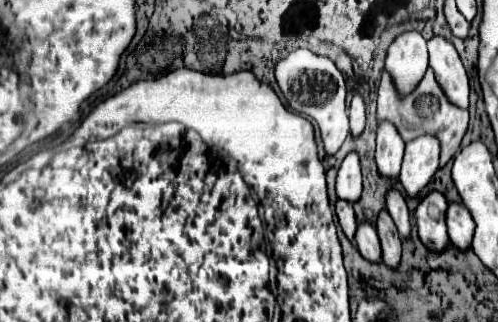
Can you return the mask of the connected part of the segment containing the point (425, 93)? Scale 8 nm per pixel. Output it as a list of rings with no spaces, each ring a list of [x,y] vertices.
[[[431,69],[425,73],[425,77],[417,85],[417,89],[407,97],[399,97],[395,93],[395,87],[391,83],[389,73],[383,71],[383,77],[381,77],[381,83],[379,83],[379,89],[377,89],[377,121],[393,123],[405,143],[413,141],[415,137],[421,137],[421,135],[437,137],[439,143],[441,143],[441,157],[439,157],[441,163],[439,163],[439,167],[445,167],[461,145],[461,139],[463,139],[467,125],[469,125],[469,113],[447,101],[445,93],[441,91],[441,87],[435,81]]]

